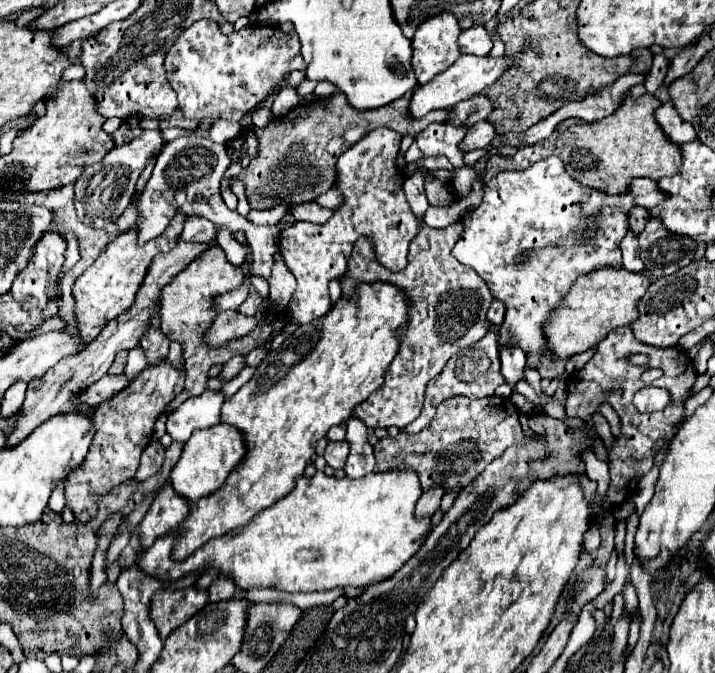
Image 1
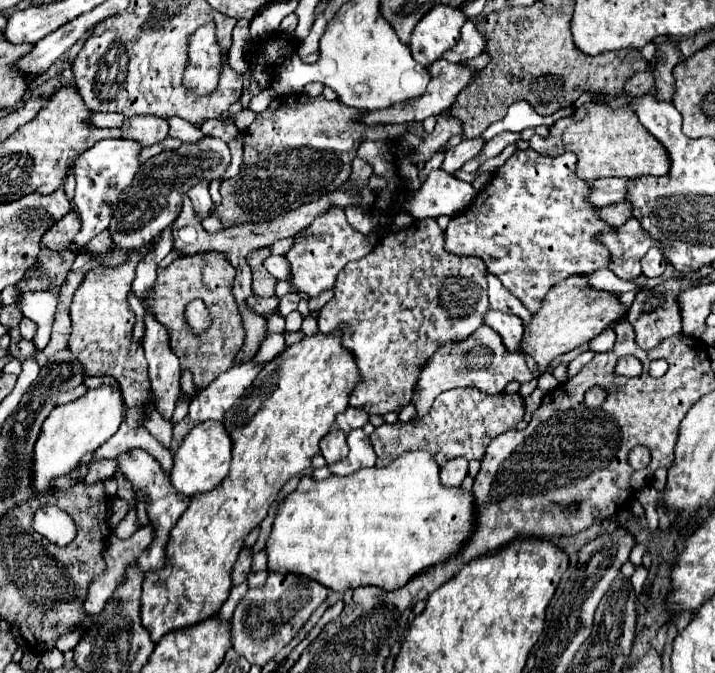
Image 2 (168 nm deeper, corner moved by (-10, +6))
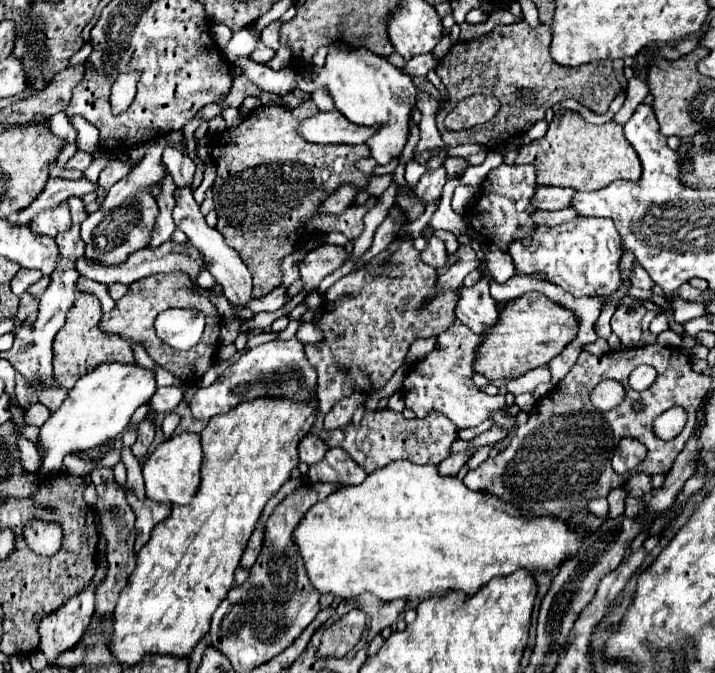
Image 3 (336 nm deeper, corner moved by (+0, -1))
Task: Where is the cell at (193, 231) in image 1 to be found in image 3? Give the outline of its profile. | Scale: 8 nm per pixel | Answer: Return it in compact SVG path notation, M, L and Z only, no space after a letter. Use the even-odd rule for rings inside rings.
M166 146L162 162L164 162L168 174L172 174L176 186L188 186L188 184L192 184L192 176L194 176L196 164L190 160L188 154L184 154L184 152L176 150L176 148Z

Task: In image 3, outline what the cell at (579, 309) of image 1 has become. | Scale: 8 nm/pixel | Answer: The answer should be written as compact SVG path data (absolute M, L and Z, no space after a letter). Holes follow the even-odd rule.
M528 292L520 298L506 302L500 308L498 322L480 336L472 366L488 380L518 378L528 370L546 366L568 346L568 342L576 338L576 332L578 322L572 310L560 308L540 292Z

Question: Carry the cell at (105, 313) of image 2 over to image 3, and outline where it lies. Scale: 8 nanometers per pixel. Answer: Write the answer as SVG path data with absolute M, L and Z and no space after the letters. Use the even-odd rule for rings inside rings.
M82 292L80 298L74 302L72 310L66 314L66 324L54 338L52 352L54 352L54 380L62 388L72 388L78 378L92 372L100 362L134 362L134 354L128 342L120 336L108 336L98 328L102 310L98 298L92 294Z

